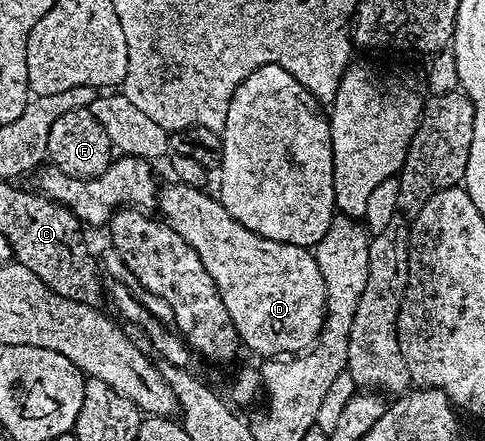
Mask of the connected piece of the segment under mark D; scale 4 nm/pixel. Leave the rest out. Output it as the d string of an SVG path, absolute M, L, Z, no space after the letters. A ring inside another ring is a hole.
M171 183L159 190L158 207L164 211L163 220L174 231L178 231L178 235L182 235L182 239L186 239L186 243L190 243L190 247L194 247L194 251L198 251L198 257L202 259L202 265L210 271L210 275L214 279L214 283L218 287L218 291L222 295L222 303L226 303L226 311L230 311L230 319L236 328L236 334L240 337L241 342L245 346L248 345L256 353L261 353L261 358L276 359L281 355L299 355L312 348L316 336L320 334L320 328L324 326L324 319L328 304L326 303L326 283L322 279L322 271L318 271L318 263L315 256L303 245L287 245L281 241L274 239L266 239L262 235L258 235L254 231L250 231L246 227L242 227L242 223L238 223L226 211L226 207L220 204L215 196L212 197L208 191L204 189L195 189L192 186L186 186L179 183Z

